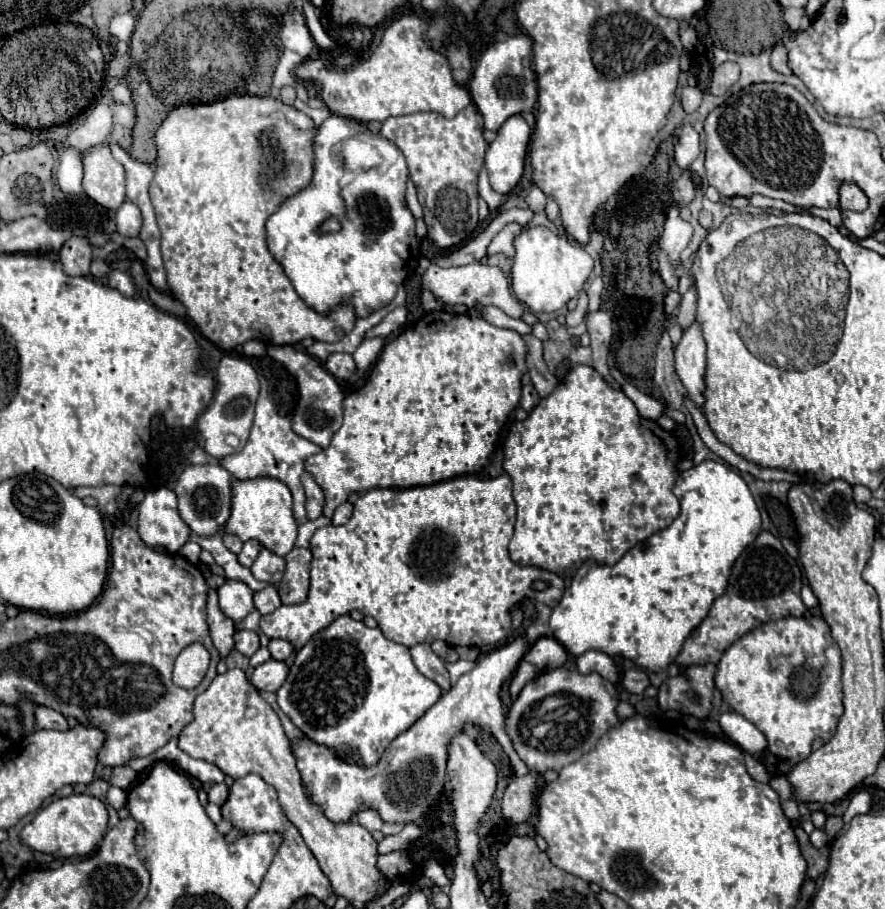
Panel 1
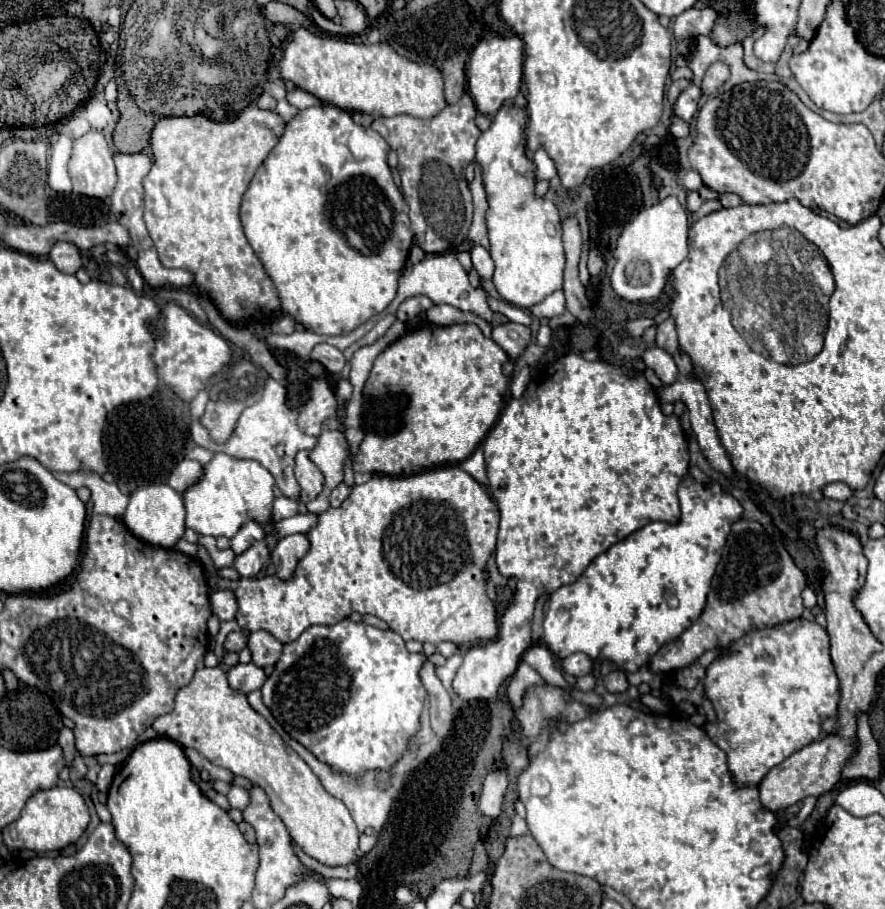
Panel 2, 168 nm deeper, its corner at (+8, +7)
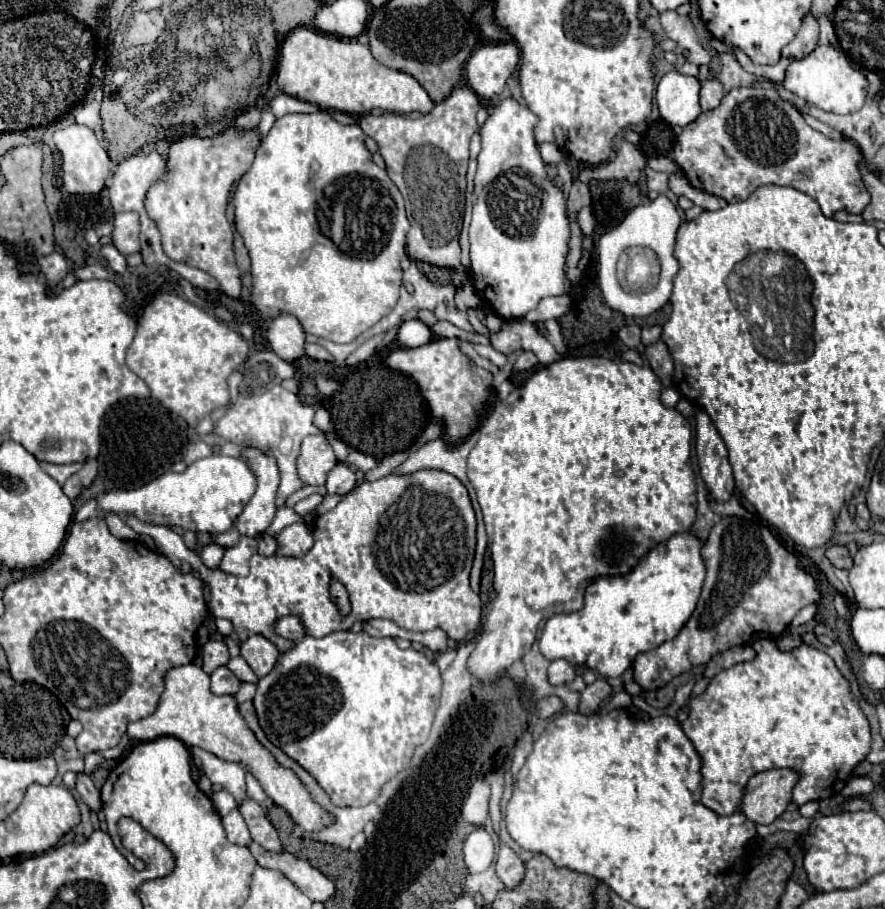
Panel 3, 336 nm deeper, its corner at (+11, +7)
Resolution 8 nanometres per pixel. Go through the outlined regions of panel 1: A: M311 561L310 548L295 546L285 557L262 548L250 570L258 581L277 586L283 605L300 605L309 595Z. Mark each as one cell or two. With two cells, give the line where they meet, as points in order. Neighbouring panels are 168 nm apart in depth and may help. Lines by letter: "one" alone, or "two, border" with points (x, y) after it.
A: two, border (284, 557), (285, 568), (277, 586)

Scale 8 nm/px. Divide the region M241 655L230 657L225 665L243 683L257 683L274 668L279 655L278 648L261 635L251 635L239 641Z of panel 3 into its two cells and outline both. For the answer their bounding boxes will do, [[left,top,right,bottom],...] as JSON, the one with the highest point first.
[[239,635,279,679],[225,655,259,683]]

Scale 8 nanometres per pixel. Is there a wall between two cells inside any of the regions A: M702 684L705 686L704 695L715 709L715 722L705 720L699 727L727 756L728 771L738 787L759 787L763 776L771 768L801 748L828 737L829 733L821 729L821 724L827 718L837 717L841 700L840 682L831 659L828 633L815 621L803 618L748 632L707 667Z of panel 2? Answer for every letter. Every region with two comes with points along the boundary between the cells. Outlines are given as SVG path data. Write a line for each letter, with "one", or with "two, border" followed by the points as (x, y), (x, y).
A: one

